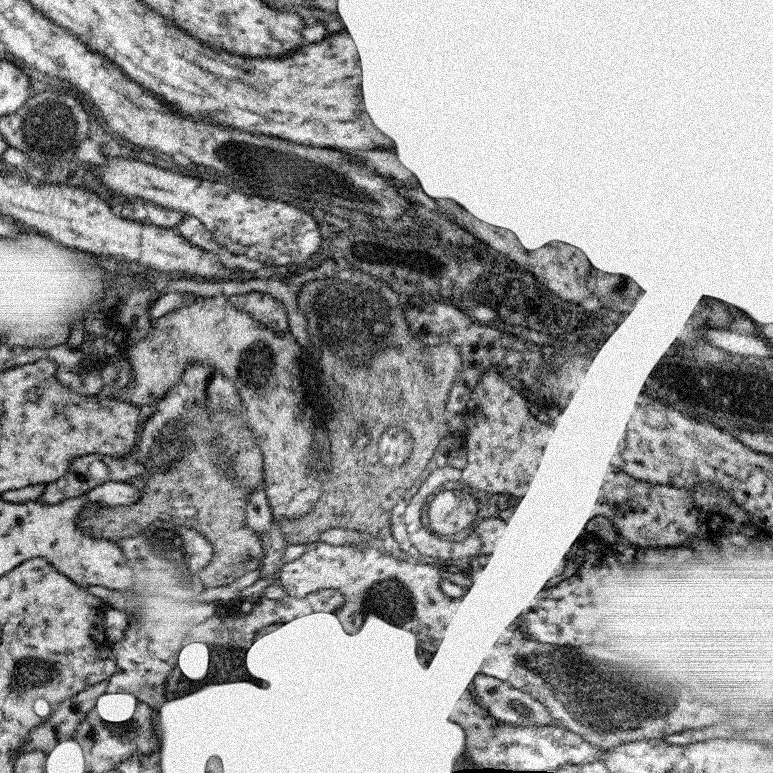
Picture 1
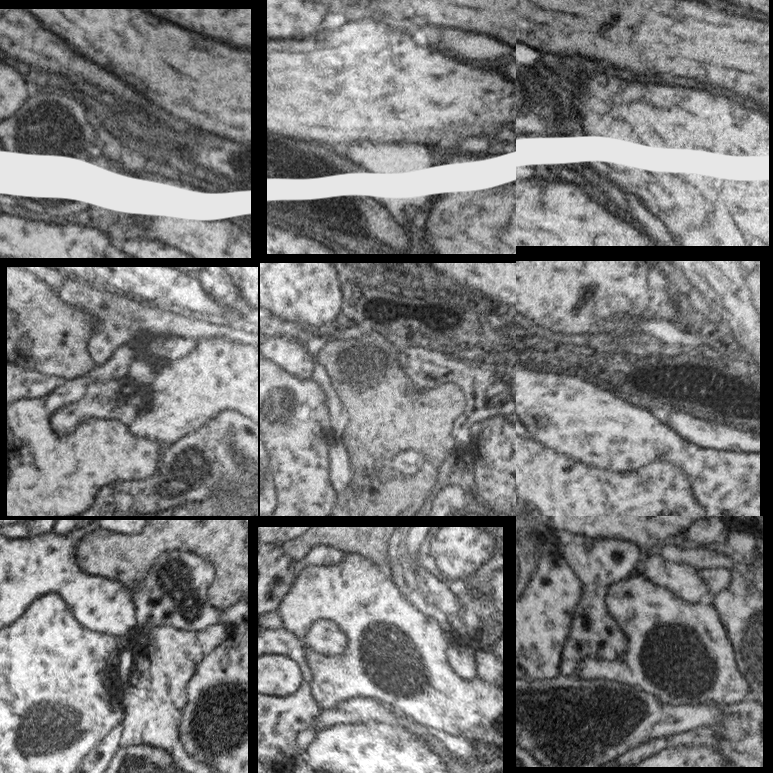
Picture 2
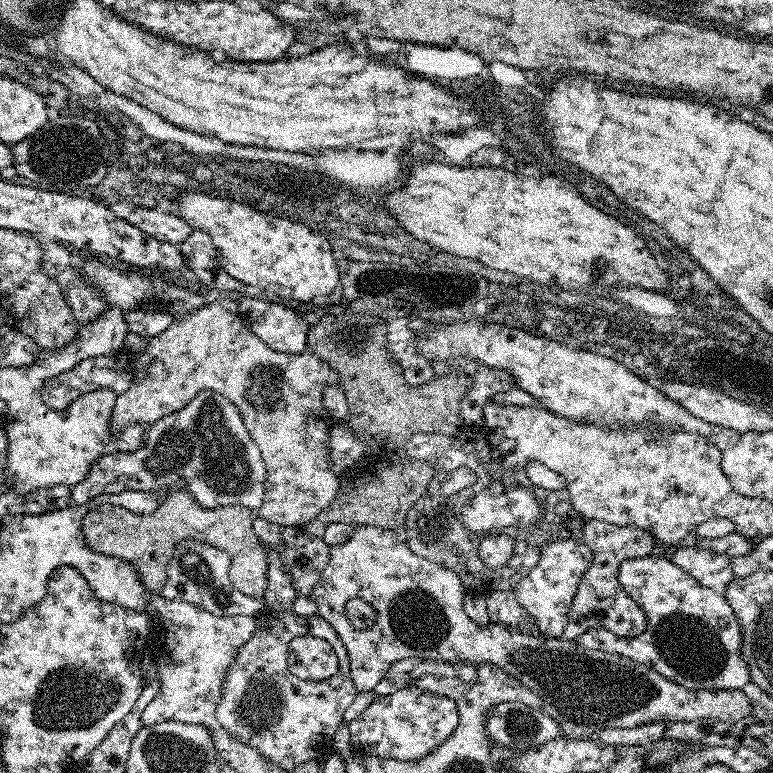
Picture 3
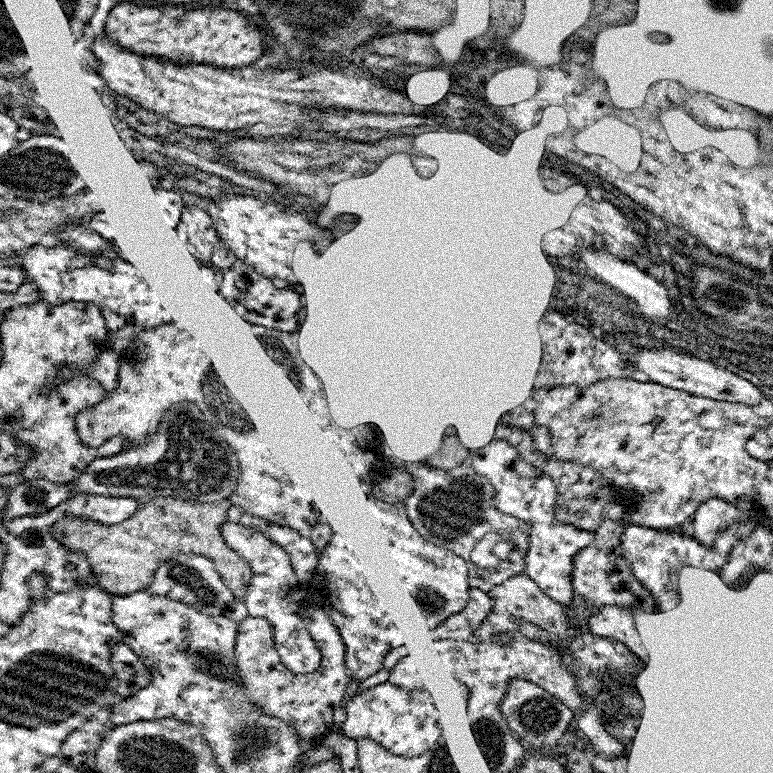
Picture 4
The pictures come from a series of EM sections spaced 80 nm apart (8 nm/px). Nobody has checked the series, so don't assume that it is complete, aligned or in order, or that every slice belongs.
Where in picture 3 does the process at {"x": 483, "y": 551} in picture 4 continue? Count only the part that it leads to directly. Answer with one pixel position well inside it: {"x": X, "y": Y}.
{"x": 494, "y": 552}

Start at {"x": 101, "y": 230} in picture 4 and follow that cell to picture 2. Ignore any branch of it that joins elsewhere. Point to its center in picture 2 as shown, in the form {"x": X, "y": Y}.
{"x": 150, "y": 252}

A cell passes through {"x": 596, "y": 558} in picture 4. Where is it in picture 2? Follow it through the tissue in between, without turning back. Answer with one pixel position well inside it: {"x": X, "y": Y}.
{"x": 592, "y": 633}

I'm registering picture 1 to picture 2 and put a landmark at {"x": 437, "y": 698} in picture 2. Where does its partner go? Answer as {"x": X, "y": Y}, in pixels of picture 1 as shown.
{"x": 423, "y": 622}

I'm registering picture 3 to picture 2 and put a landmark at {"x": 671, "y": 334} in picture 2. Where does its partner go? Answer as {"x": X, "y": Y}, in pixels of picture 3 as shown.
{"x": 688, "y": 314}

